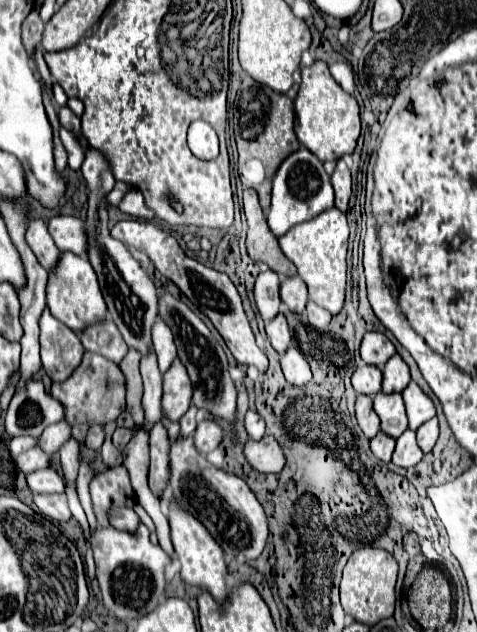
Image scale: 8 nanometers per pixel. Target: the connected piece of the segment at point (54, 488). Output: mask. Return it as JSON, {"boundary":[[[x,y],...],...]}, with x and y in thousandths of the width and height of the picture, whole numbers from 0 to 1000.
{"boundary":[[[109,741],[75,744],[71,750],[59,750],[55,753],[55,766],[59,766],[59,772],[67,778],[84,778],[84,782],[134,778],[134,756]]]}

